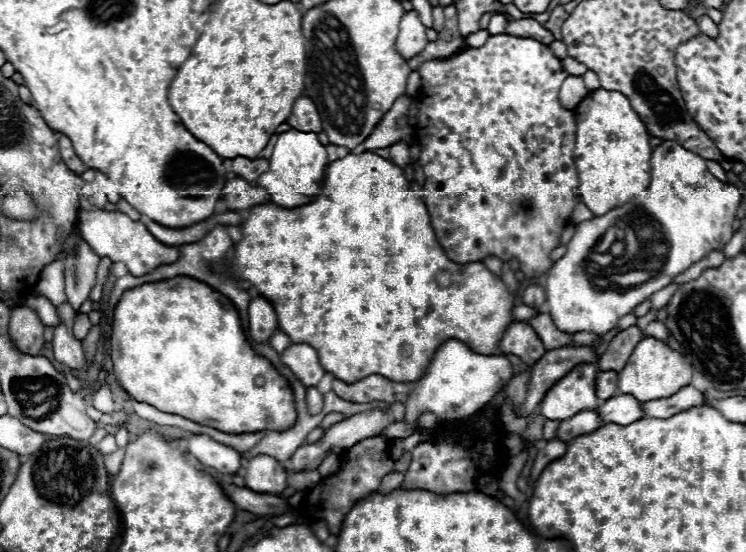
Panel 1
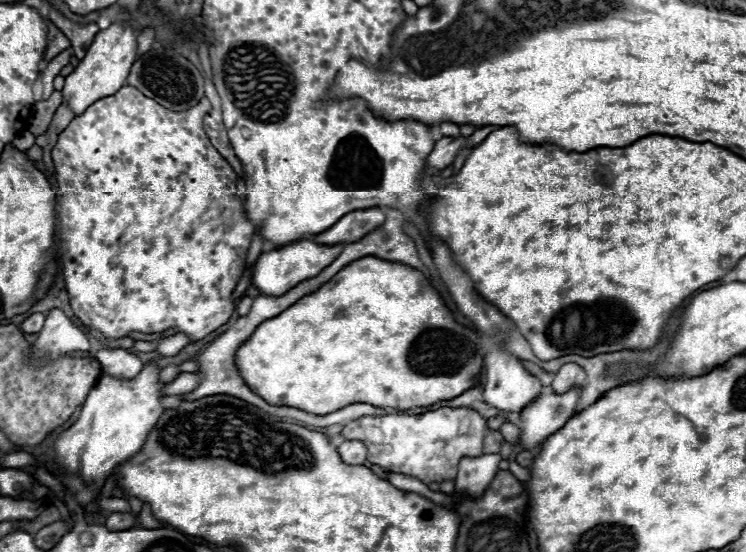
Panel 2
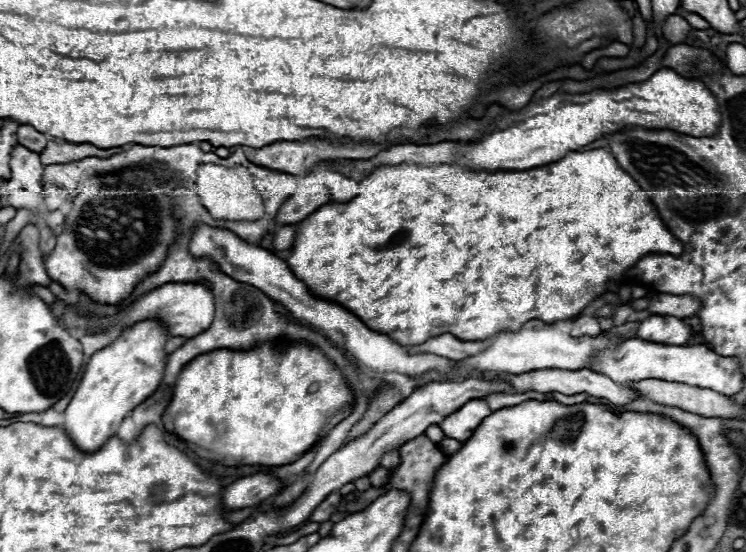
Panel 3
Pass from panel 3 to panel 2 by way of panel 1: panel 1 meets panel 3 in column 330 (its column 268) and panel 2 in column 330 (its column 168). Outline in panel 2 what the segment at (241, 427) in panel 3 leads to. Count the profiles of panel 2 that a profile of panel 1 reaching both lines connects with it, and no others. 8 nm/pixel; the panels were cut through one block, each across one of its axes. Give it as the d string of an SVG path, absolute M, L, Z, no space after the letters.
M366 256L366 258L354 260L352 264L342 268L332 280L322 284L316 292L300 298L296 304L292 304L292 308L286 308L280 316L264 320L252 332L252 336L240 346L234 362L236 362L236 368L242 376L242 380L248 384L248 388L252 392L256 392L260 398L264 398L268 404L292 406L292 408L300 408L308 414L314 414L314 416L326 416L326 414L336 412L348 404L372 404L372 406L380 406L380 408L390 406L390 408L406 410L412 406L430 406L430 404L440 402L440 400L452 400L478 382L482 354L480 354L480 334L458 324L452 318L452 314L448 312L448 308L440 300L438 292L430 286L430 282L418 270L402 266L402 264L386 262L386 260L380 260L374 256Z

